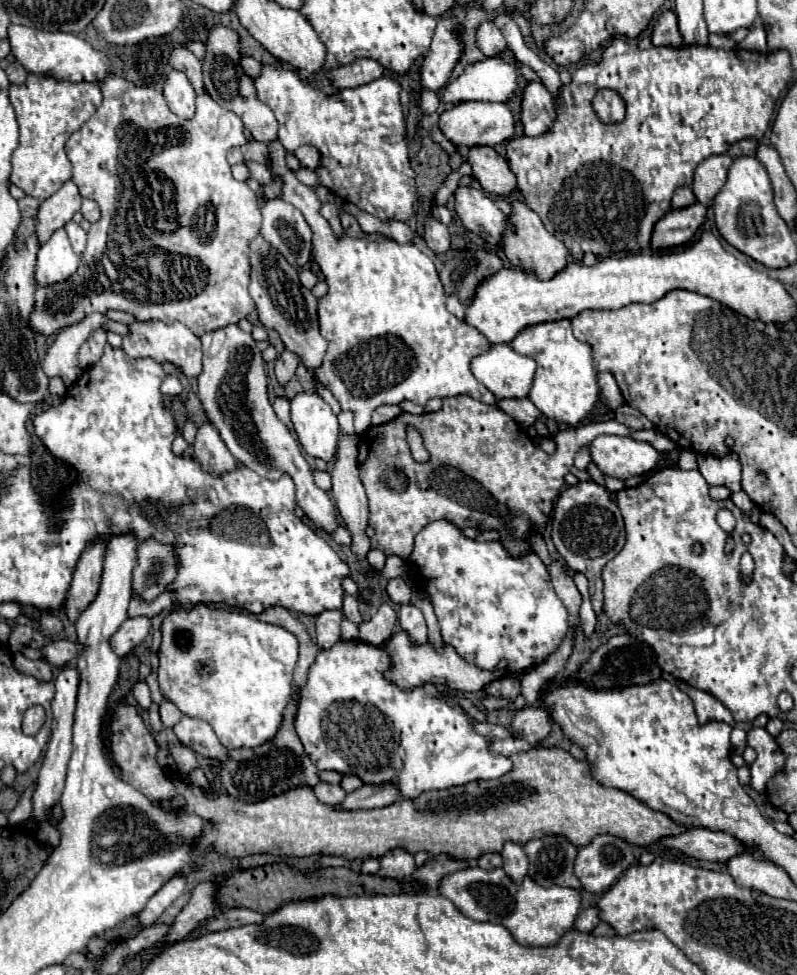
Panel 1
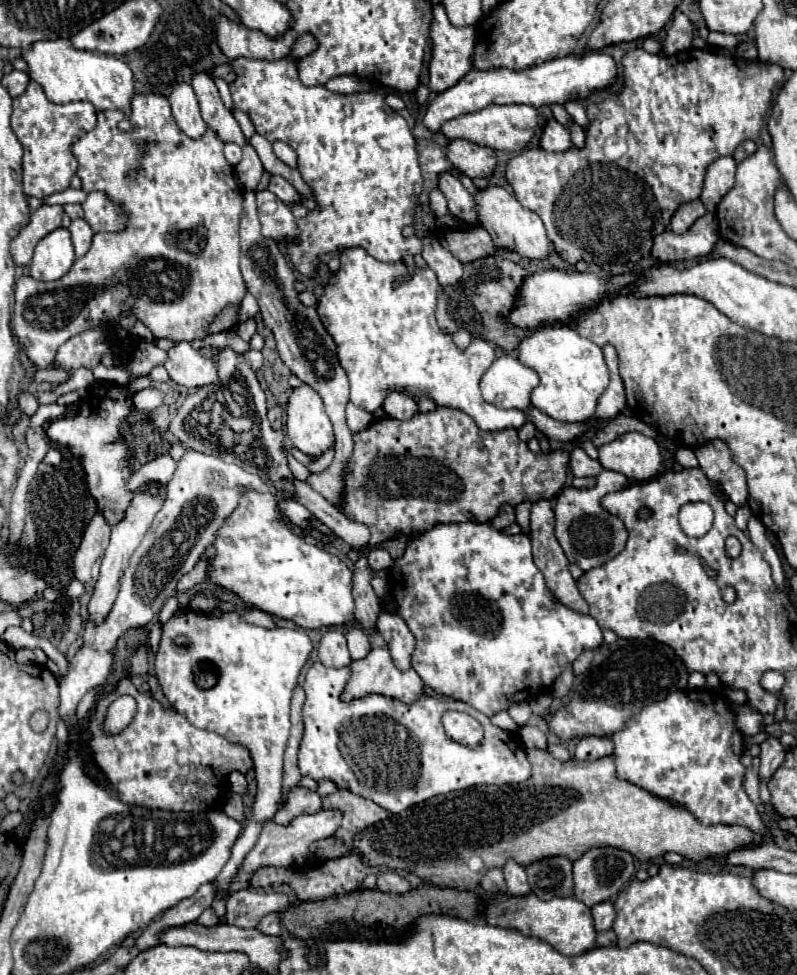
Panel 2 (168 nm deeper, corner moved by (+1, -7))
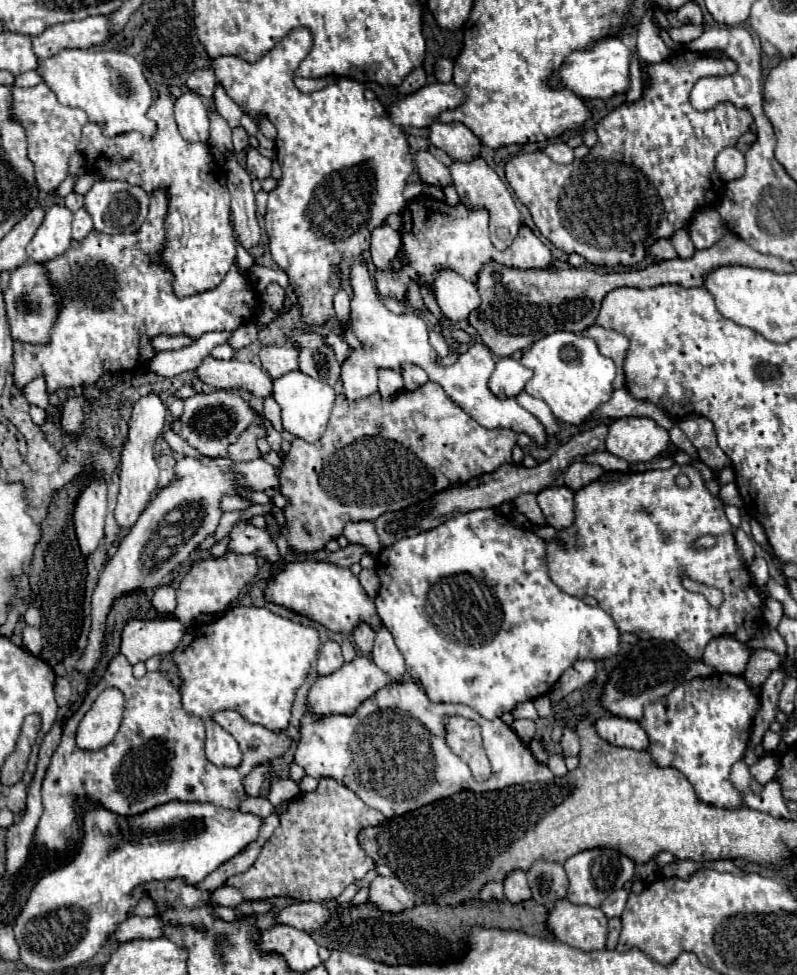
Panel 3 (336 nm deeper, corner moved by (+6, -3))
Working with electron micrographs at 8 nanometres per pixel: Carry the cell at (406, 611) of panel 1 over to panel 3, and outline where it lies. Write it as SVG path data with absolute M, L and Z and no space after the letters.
M381 627L375 635L375 647L371 651L371 659L381 671L385 671L395 681L399 681L401 675L405 673L403 655L399 653L393 635L389 633L387 627Z

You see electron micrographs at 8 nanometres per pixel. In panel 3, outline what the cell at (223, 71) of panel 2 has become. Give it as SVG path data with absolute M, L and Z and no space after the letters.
M197 69L189 75L187 79L187 89L203 95L203 97L213 97L213 89L215 89L215 73L211 69Z

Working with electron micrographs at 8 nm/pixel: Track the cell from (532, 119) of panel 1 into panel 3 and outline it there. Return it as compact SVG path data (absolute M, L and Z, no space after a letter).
M551 143L547 145L545 153L555 161L555 163L571 163L573 161L573 149L567 147L565 143Z

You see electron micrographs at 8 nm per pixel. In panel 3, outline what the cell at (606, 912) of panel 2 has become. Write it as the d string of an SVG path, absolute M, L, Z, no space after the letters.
M621 889L621 891L613 891L613 895L609 895L609 899L605 899L605 903L601 905L601 909L605 911L605 915L611 919L611 917L619 917L625 909L625 901L629 897L629 891L627 889Z

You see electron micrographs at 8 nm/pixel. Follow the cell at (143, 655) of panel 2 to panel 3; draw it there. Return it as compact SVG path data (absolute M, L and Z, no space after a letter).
M131 619L123 629L121 653L131 665L137 661L147 661L157 653L169 655L177 649L183 633L185 625L177 619Z

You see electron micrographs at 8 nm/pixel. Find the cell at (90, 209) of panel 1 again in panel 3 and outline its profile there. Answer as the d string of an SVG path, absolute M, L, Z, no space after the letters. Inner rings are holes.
M97 181L85 195L85 209L89 211L95 229L109 235L137 231L147 219L147 207L149 199L145 189L139 185L131 185L127 181ZM115 199L117 199L117 209L115 209Z

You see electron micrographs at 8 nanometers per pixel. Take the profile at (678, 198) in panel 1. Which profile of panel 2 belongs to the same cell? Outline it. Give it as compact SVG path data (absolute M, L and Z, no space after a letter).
M700 199L696 201L690 201L690 203L684 203L682 207L678 207L678 211L672 215L672 221L670 221L670 227L674 233L684 233L698 217L702 217L706 213L704 205Z

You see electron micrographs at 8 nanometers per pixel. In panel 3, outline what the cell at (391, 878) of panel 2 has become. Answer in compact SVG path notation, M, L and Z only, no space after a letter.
M375 877L369 885L369 903L373 903L379 911L401 913L415 905L413 893L405 889L405 885L395 877Z

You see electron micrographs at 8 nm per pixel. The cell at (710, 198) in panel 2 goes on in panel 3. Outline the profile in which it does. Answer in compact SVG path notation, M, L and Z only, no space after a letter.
M725 147L715 161L717 173L723 181L739 179L745 173L745 155L737 147Z

